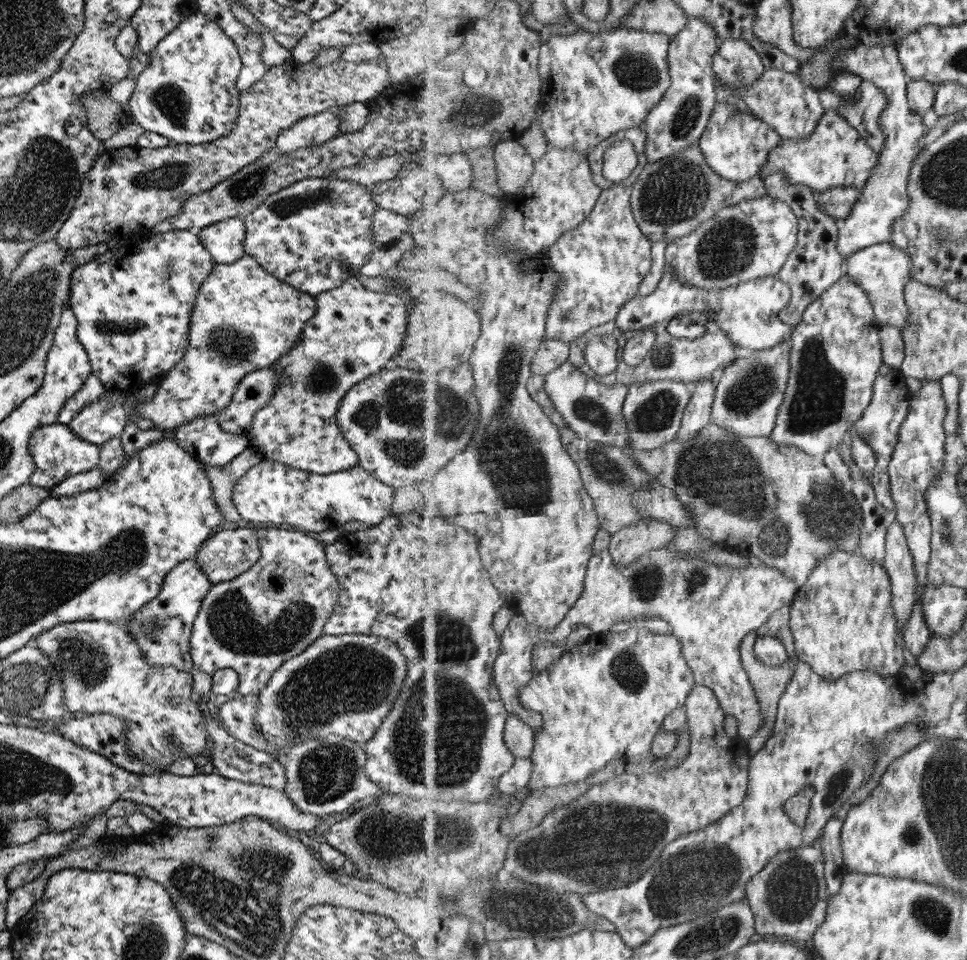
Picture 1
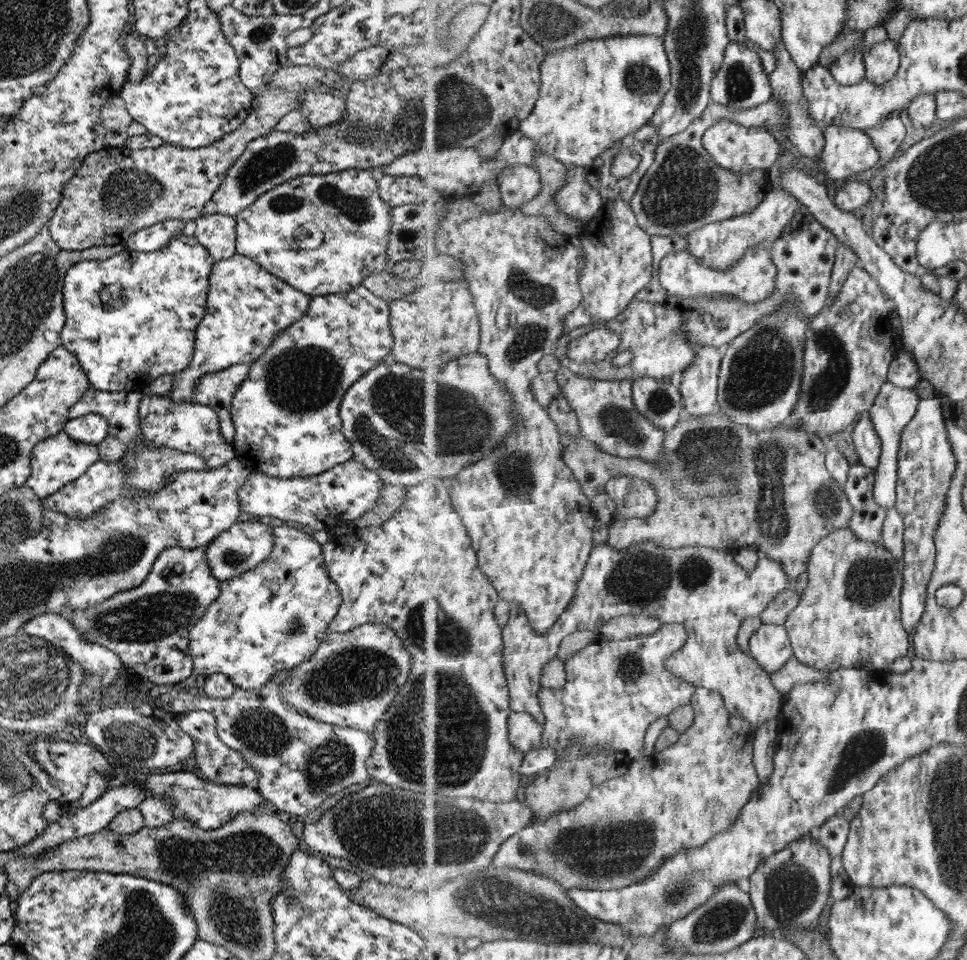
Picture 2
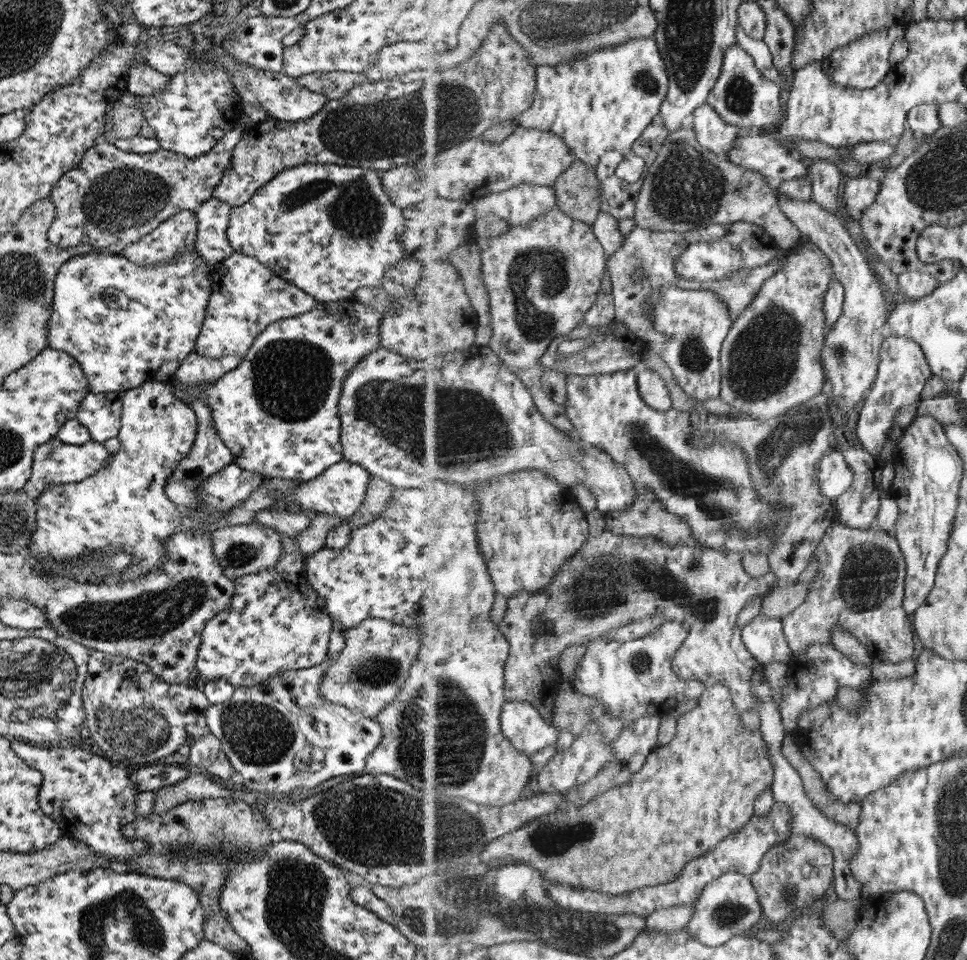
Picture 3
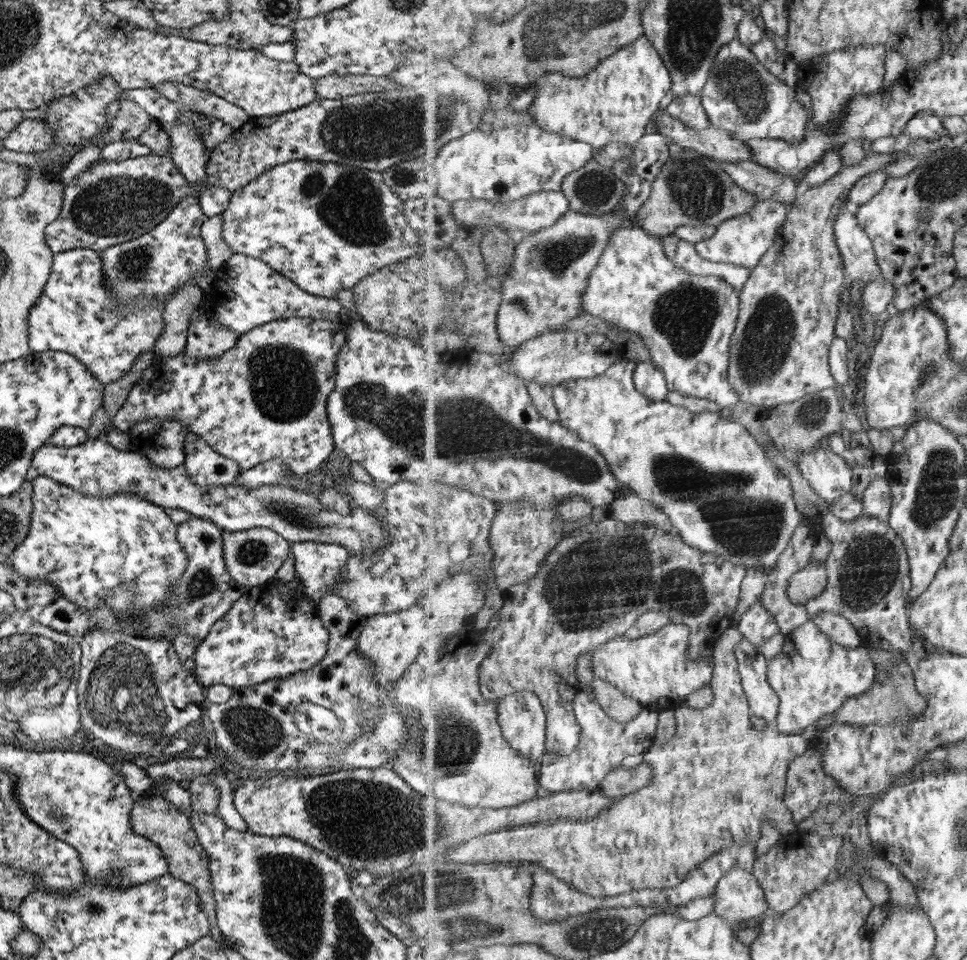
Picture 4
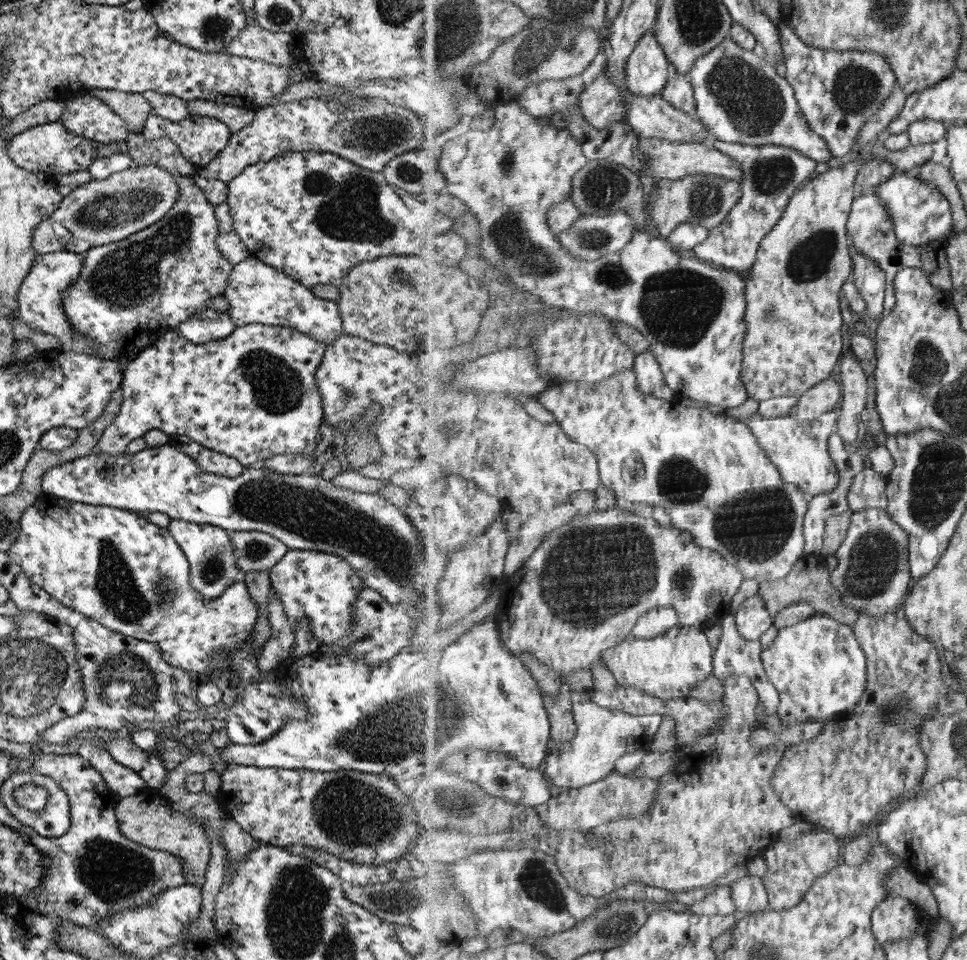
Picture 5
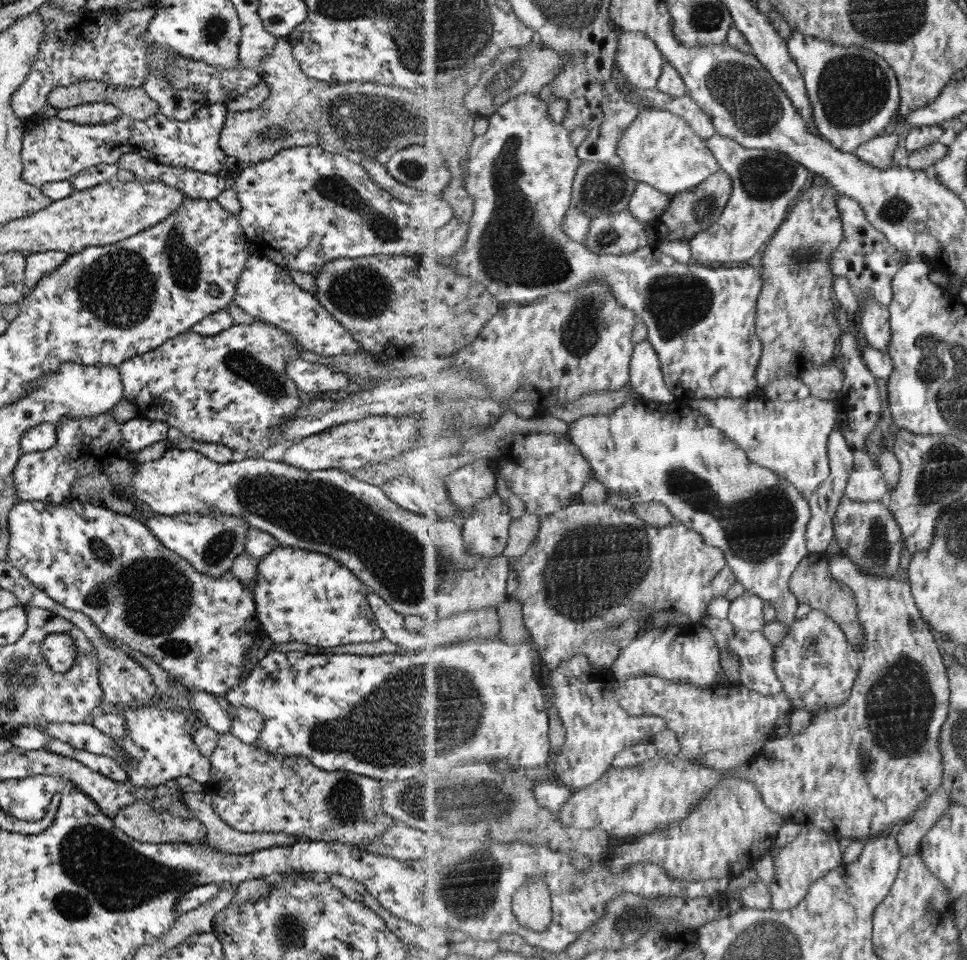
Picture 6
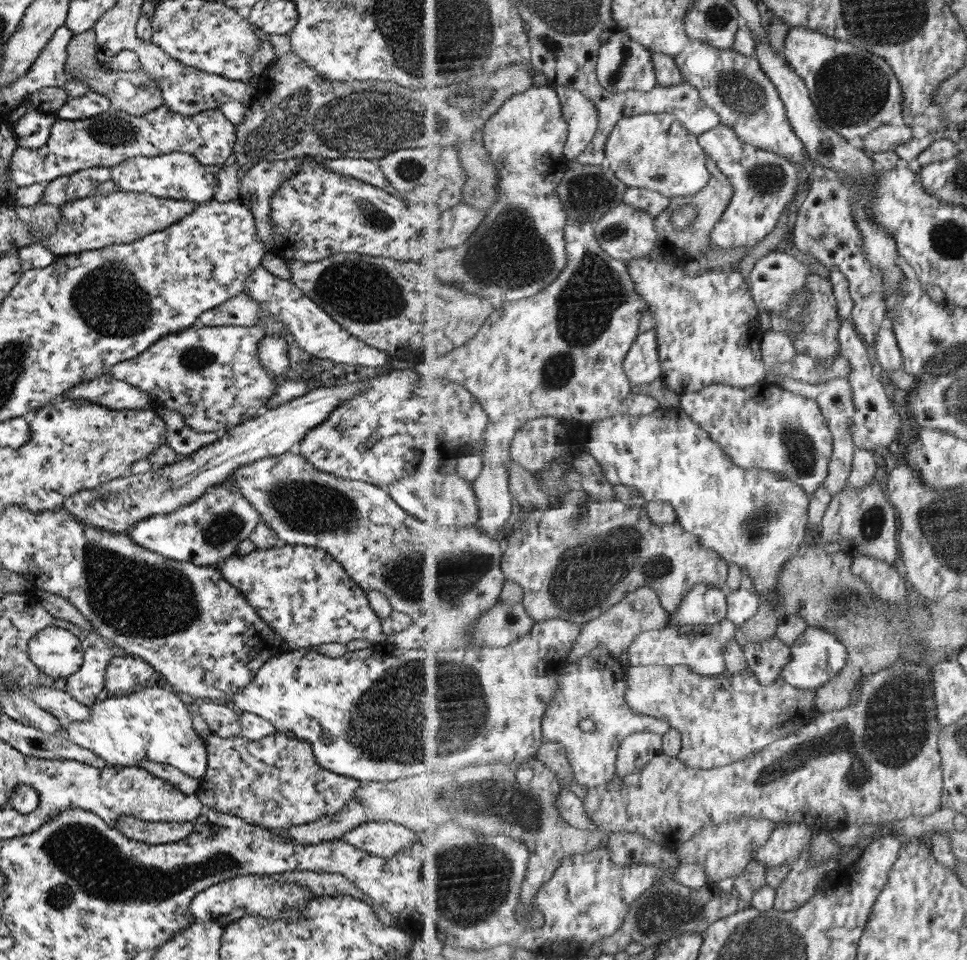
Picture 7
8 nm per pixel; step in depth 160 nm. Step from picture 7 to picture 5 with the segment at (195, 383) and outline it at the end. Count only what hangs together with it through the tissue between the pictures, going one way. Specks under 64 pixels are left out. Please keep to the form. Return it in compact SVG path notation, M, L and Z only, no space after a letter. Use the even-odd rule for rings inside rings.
M251 323L248 325L235 327L231 334L221 340L214 340L205 344L193 344L183 338L177 330L163 333L151 345L139 351L135 357L128 361L122 370L120 382L122 402L116 417L109 426L105 427L103 434L96 444L97 451L105 455L119 455L124 453L125 446L135 438L140 438L149 430L161 430L165 435L181 435L189 438L192 442L205 448L209 448L219 454L228 455L239 462L241 467L259 465L266 459L277 454L285 454L295 458L296 456L313 456L317 443L320 443L318 429L323 420L321 398L316 389L316 382L313 378L313 371L317 368L325 344L316 342L308 334L297 332L288 326L265 326L263 324Z

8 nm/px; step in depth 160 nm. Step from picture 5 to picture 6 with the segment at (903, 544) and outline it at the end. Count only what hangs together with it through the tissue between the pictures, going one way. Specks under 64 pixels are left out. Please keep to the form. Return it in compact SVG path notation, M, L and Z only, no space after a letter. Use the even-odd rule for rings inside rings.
M845 497L834 518L834 533L842 546L842 554L857 564L861 572L893 578L899 575L904 533L886 501L853 502Z

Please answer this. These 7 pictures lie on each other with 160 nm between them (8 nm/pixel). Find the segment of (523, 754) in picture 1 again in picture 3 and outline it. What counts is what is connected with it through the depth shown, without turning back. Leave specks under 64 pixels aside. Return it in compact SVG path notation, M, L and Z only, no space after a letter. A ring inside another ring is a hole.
M507 701L501 722L505 736L513 746L529 756L554 745L560 737L559 729L548 723L540 711L529 702Z

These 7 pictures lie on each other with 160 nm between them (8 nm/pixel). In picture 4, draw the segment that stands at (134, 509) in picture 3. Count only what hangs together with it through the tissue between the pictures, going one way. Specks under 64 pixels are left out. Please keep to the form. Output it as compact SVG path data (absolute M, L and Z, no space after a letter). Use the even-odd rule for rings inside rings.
M146 418L133 423L126 435L131 452L145 456L150 466L169 469L184 464L183 442L187 434L176 418L166 418L163 423ZM36 476L32 478L32 511L30 514L30 523L25 538L12 550L11 558L12 566L23 578L35 580L38 578L42 582L48 582L60 592L69 602L80 606L81 608L98 608L98 606L108 606L118 620L118 626L122 630L130 630L130 628L140 628L146 626L146 614L148 610L152 610L156 604L162 604L174 590L174 583L181 578L185 567L187 567L187 558L185 551L175 538L176 525L169 520L167 509L155 506L153 503L145 499L139 499L137 495L129 495L129 493L113 493L113 495L103 495L101 497L87 497L83 493L79 493L64 485L58 485L57 482L47 478L46 476Z

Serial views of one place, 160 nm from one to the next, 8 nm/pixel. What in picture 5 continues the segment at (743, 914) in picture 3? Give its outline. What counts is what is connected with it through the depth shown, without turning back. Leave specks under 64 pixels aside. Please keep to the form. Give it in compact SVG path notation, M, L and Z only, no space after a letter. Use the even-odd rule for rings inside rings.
M750 874L731 883L730 887L738 912L752 915L770 907L768 889L762 877Z

